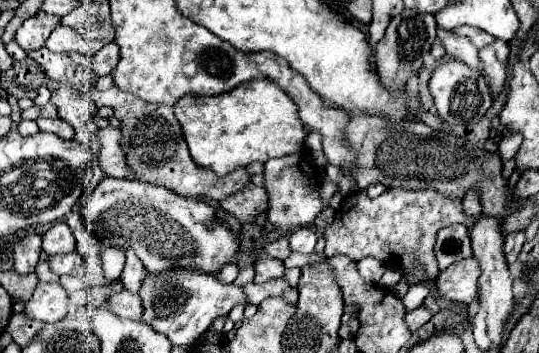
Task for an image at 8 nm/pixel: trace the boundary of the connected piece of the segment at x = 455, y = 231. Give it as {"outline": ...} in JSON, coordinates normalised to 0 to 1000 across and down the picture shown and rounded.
{"outline":[[[835,637],[835,643],[816,649],[809,666],[805,722],[809,722],[816,768],[835,756],[850,734],[876,728],[876,700],[872,700],[865,637]]]}

